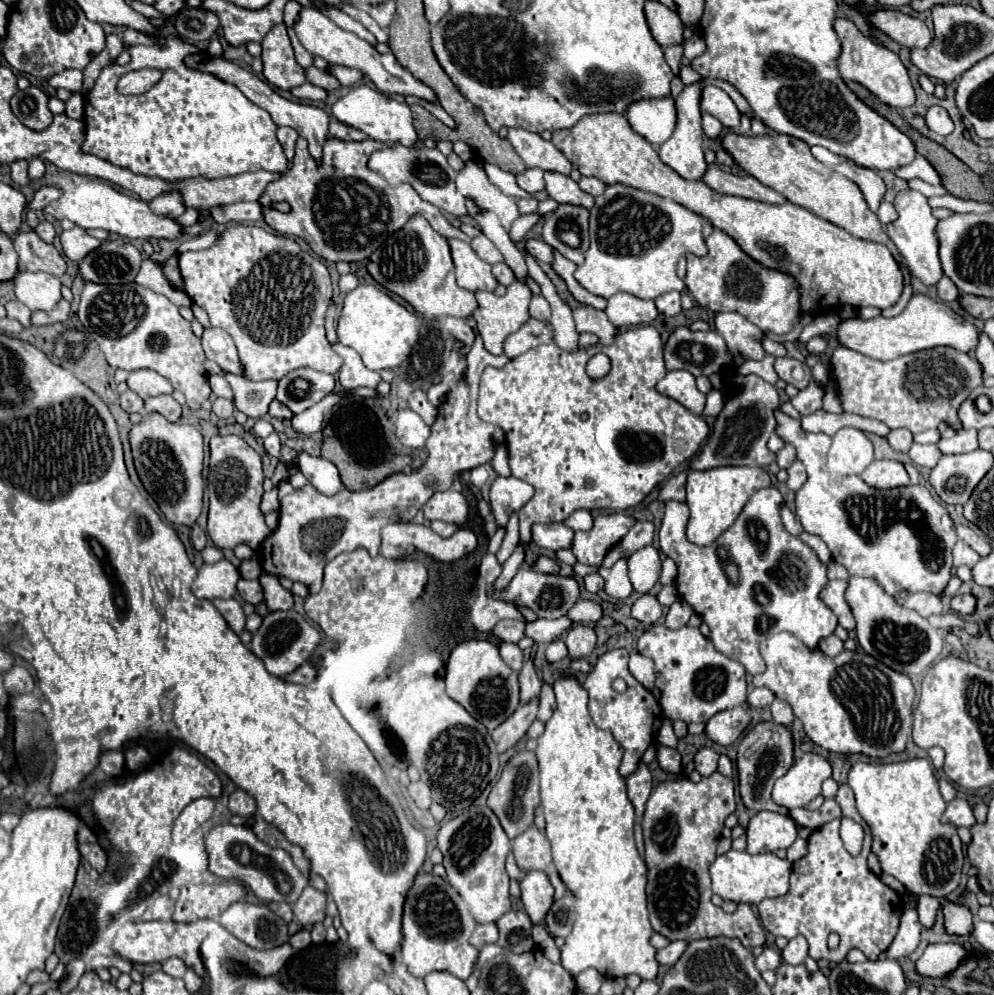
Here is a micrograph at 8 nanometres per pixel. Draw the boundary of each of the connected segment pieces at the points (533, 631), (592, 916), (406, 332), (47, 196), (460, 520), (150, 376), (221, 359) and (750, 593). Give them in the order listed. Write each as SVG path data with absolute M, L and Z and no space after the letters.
M560 617L560 619L552 619L552 621L536 619L534 623L526 625L526 637L534 639L536 643L550 643L550 641L558 639L570 627L572 627L570 617Z
M560 675L554 681L554 695L558 707L546 721L546 731L538 737L536 757L540 763L540 799L554 865L566 887L576 895L576 923L562 947L562 967L572 975L594 967L600 975L626 977L638 973L642 979L654 979L658 963L654 959L656 949L648 943L652 925L646 909L646 863L634 845L634 807L626 795L626 779L618 773L624 749L610 731L594 725L588 713L588 691L574 675Z
M358 285L354 291L346 293L342 313L338 319L338 339L358 351L364 365L372 371L382 371L388 367L398 367L412 351L418 339L418 319L390 294L378 285Z
M42 185L42 187L36 191L30 207L32 207L32 209L42 209L42 207L46 207L50 201L58 199L60 195L62 195L62 189L52 187L52 185Z
M448 489L442 493L434 493L428 503L424 505L424 517L428 521L444 521L454 525L464 525L468 519L468 503L462 493Z
M150 369L132 371L128 377L128 387L132 391L136 391L142 399L172 393L172 385L162 375L158 375L156 371L150 371Z
M214 327L204 329L202 347L204 347L206 357L210 361L218 363L224 373L234 373L234 375L244 373L242 363L240 363L238 353L236 353L236 345L224 329L214 329Z
M774 487L756 491L734 525L710 547L698 547L686 539L686 503L668 501L658 531L660 551L674 559L678 567L676 589L680 597L702 615L710 627L714 647L730 659L740 661L752 675L762 673L766 667L758 651L760 641L766 637L792 631L814 649L818 639L830 635L838 625L834 611L820 599L820 591L828 583L826 563L804 541L784 529L780 519L782 501L782 495Z

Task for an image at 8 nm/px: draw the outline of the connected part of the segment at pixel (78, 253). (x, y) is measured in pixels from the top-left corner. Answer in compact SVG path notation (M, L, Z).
M74 227L70 231L64 231L60 235L60 241L62 241L62 249L64 249L64 255L72 261L80 261L84 259L90 251L94 251L100 241L86 235L86 231L82 227Z

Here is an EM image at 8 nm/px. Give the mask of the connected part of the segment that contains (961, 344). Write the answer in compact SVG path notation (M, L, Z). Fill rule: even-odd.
M912 295L906 309L896 317L878 315L874 319L862 319L862 317L842 319L836 327L836 339L842 347L854 349L866 357L878 361L890 361L900 355L916 353L938 345L950 345L958 351L970 351L976 347L978 329L942 301L934 301L926 295Z

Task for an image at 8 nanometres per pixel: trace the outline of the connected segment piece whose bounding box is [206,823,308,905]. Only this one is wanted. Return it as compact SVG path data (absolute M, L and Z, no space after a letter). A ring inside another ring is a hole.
M216 825L206 835L206 847L210 855L210 871L224 879L238 879L248 885L258 899L262 901L286 901L294 903L302 889L308 885L308 879L300 873L300 869L292 863L290 855L282 849L268 847L246 825Z

